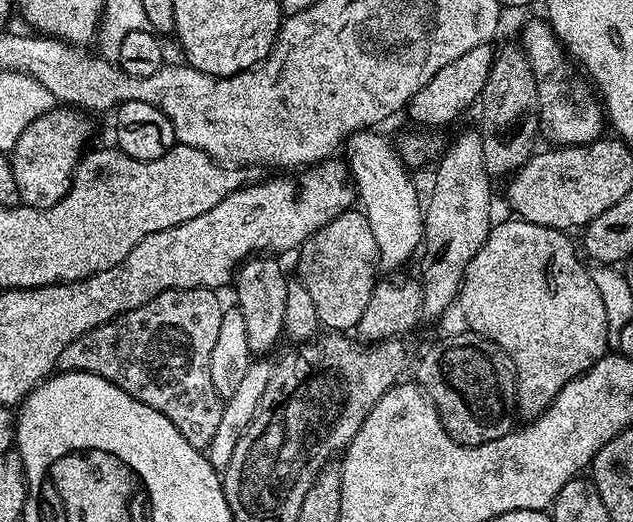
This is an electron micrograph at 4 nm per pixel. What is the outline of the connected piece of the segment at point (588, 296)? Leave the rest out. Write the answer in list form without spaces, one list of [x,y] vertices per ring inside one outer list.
[[[517,218],[509,219],[504,221],[503,224],[495,223],[491,227],[484,246],[480,246],[480,250],[476,250],[472,262],[468,262],[468,270],[462,279],[462,291],[458,294],[457,303],[460,305],[460,308],[462,304],[462,316],[466,319],[465,327],[469,331],[475,332],[478,336],[483,336],[492,342],[496,342],[496,346],[500,346],[508,354],[508,358],[512,358],[514,375],[518,378],[517,411],[521,415],[523,412],[524,415],[528,416],[526,418],[537,418],[550,407],[550,403],[556,398],[556,394],[560,394],[560,390],[569,380],[574,380],[577,376],[581,376],[601,356],[607,355],[608,348],[606,348],[606,339],[611,339],[612,333],[608,326],[608,314],[604,314],[604,298],[600,298],[600,290],[596,290],[596,282],[594,281],[591,269],[589,267],[586,269],[582,265],[583,257],[580,255],[575,241],[573,244],[566,237],[569,235],[561,228],[536,226],[532,222]]]

